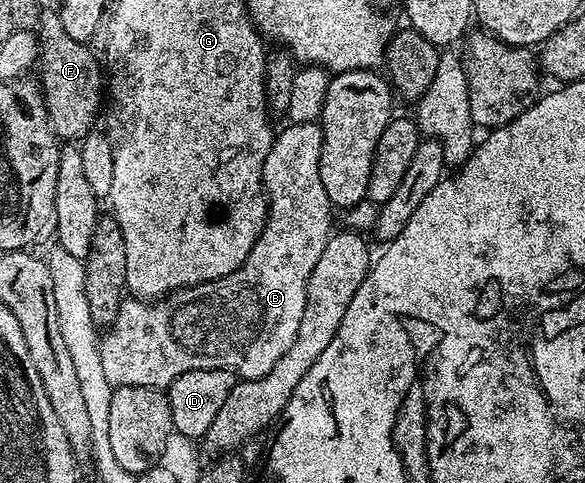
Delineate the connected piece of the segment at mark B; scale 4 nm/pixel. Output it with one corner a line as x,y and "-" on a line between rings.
291,124
285,125
286,129
279,131
272,142
272,150
268,150
268,158
264,158
264,170
262,171
262,187
268,193
268,207
266,210
266,225
258,240
252,246
248,258
240,267
219,280
197,284
195,288
179,288
165,298
159,298
153,302
147,302
141,298
123,299
120,310
116,314
116,322
99,339
100,363
104,366
104,378
117,387
124,386
148,386
149,388
169,389
173,380
177,380
180,374
185,372
201,372
203,370
225,370
234,373
235,377
242,380
259,380
288,354
288,346
296,342
296,334
300,330
300,318
304,318
304,306
308,294
308,278
312,278
312,270
316,262
320,262
320,254
324,254
324,246
330,241
332,227
330,228
330,212
332,205
327,192
324,191
324,182
320,182
320,146
322,145
322,125
316,124

